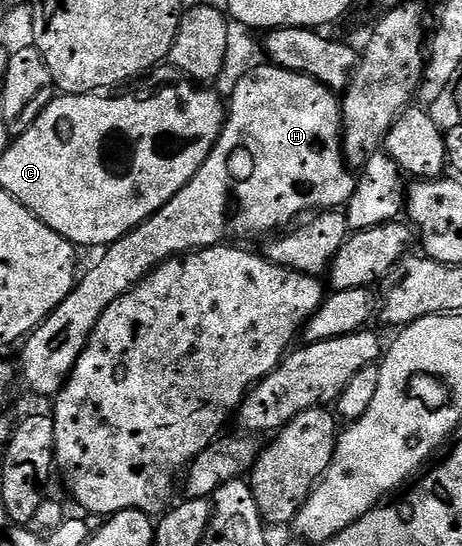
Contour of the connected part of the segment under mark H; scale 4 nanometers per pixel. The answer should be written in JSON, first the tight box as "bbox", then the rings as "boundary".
{"bbox":[21,65,357,397],"boundary":[[[262,65],[255,68],[253,72],[247,73],[247,75],[239,81],[239,85],[236,85],[233,95],[228,97],[227,114],[225,123],[221,126],[221,136],[219,136],[217,143],[211,149],[207,161],[203,161],[199,173],[195,173],[195,177],[191,177],[191,181],[188,185],[179,193],[175,193],[175,197],[171,197],[171,201],[167,201],[167,205],[163,205],[159,208],[150,219],[140,223],[134,231],[128,231],[119,241],[110,243],[108,247],[104,248],[102,255],[105,256],[103,256],[86,275],[84,272],[84,274],[78,278],[73,292],[67,296],[47,318],[45,318],[44,323],[42,323],[40,327],[29,332],[23,343],[25,348],[21,351],[21,375],[25,378],[26,385],[37,395],[49,395],[48,397],[56,396],[57,392],[60,391],[68,381],[70,373],[73,372],[73,366],[79,361],[79,357],[83,353],[83,349],[89,340],[89,335],[95,329],[99,317],[103,317],[105,310],[109,308],[116,299],[123,297],[130,289],[137,286],[142,279],[146,279],[159,264],[166,263],[169,259],[184,257],[191,251],[200,251],[203,247],[220,247],[226,241],[249,239],[252,235],[265,235],[264,237],[269,237],[274,233],[280,232],[282,229],[288,228],[290,225],[296,224],[298,220],[308,216],[310,213],[320,213],[330,209],[344,208],[345,204],[349,202],[349,198],[356,184],[357,181],[354,172],[347,166],[345,156],[341,153],[341,104],[338,96],[330,91],[329,88],[324,87],[322,83],[317,83],[306,75],[300,75],[294,71],[288,71],[282,67],[275,67],[272,65]]]}

